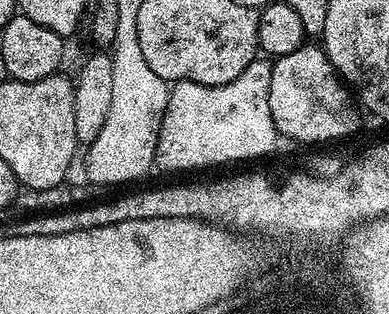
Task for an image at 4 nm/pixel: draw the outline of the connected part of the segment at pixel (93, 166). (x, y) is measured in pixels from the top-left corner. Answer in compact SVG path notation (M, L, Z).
M138 43L116 44L110 54L113 63L113 95L109 102L109 115L105 115L105 124L101 126L97 139L86 146L86 180L95 187L127 185L153 169L161 119L171 94L168 82L152 71L149 63L145 63L145 55L141 55Z

